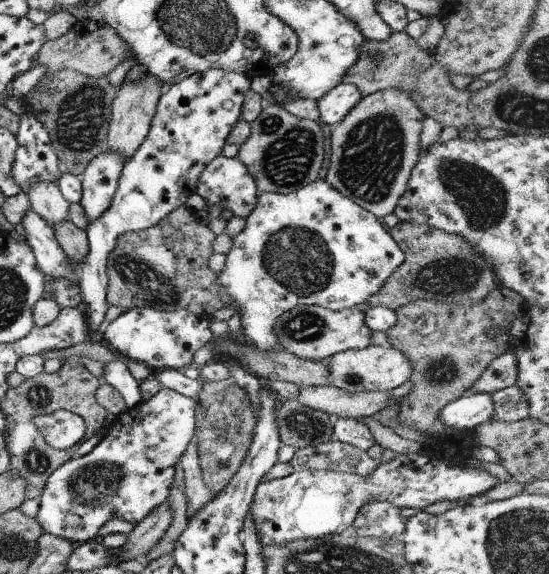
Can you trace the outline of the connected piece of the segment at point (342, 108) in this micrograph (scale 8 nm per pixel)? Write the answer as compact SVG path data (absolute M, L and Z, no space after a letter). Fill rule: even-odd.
M339 83L315 101L319 118L332 127L359 102L359 90L351 83Z

